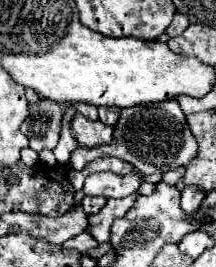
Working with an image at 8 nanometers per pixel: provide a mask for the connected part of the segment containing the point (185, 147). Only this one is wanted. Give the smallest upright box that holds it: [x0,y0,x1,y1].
[71,100,197,176]

